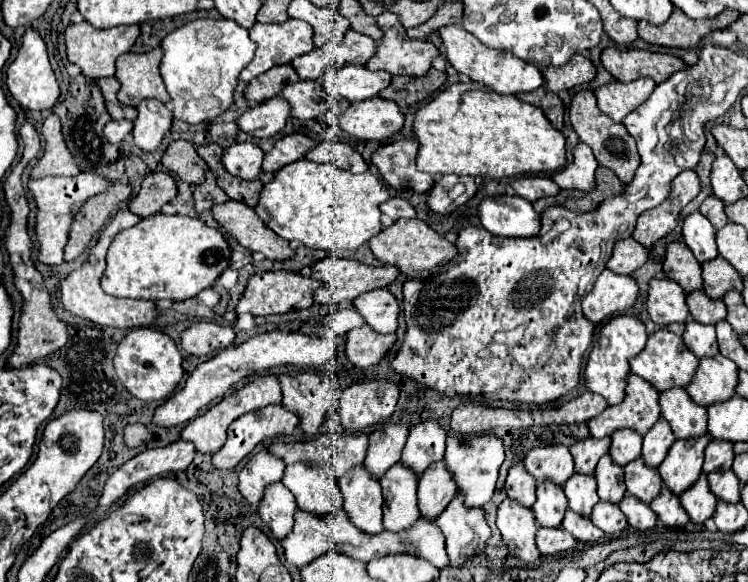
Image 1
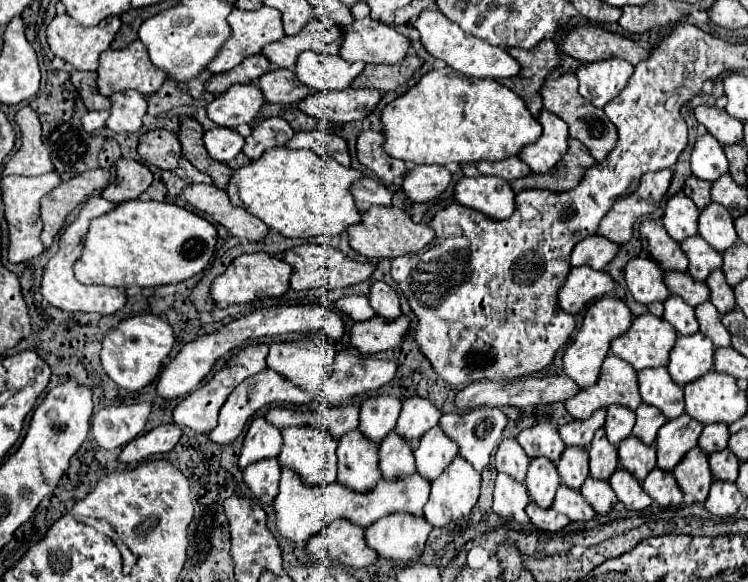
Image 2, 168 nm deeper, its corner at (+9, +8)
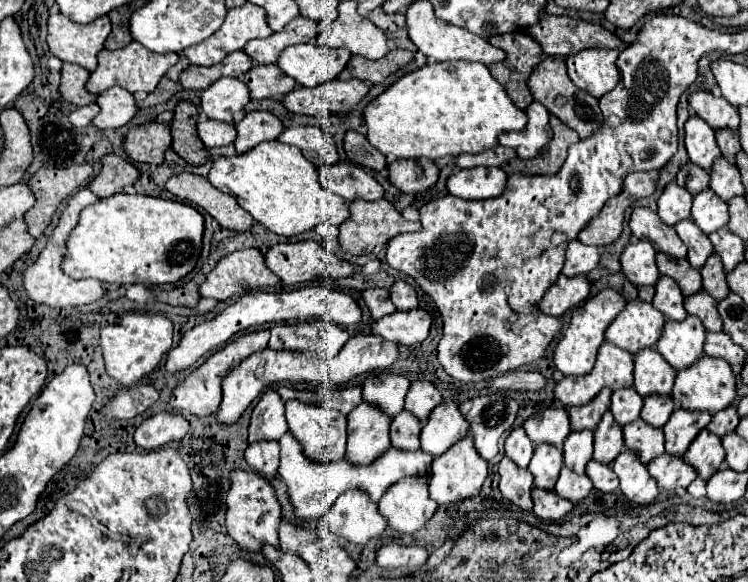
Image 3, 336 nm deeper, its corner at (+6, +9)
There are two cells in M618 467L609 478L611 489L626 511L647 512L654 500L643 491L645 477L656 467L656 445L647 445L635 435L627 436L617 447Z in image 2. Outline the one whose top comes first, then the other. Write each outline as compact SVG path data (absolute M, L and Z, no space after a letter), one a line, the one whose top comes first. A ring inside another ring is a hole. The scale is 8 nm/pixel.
M635 435L627 436L617 447L618 465L631 472L639 483L656 467L656 445L647 445Z
M620 465L609 478L609 484L626 511L647 512L647 506L654 506L654 500L643 491L642 483L639 483L631 472Z

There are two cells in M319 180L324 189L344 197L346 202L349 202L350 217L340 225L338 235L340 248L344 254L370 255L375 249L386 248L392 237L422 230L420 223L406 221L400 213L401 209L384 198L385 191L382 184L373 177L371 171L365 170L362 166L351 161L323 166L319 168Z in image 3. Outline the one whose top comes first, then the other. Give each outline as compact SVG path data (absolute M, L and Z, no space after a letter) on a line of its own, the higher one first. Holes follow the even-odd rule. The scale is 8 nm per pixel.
M351 161L319 168L319 180L324 189L344 197L346 202L379 201L385 195L382 184L373 177L371 171Z
M385 198L379 201L356 200L349 202L350 217L340 225L338 240L342 253L347 255L370 255L374 250L384 249L392 237L404 233L413 233L422 230L420 223L406 221L402 217L401 209L389 203Z

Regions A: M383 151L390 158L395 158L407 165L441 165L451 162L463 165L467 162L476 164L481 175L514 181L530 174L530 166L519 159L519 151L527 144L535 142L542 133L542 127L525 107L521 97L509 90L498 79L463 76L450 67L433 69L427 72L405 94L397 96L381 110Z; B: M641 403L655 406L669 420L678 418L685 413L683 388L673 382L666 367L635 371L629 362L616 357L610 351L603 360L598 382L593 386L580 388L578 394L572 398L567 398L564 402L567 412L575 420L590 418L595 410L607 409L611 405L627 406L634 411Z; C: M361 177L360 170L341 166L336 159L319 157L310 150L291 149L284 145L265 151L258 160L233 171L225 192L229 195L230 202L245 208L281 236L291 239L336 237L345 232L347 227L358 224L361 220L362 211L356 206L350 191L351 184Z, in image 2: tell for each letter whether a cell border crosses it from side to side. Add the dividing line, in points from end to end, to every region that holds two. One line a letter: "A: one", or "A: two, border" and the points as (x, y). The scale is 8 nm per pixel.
A: two, border (517, 156), (509, 156), (495, 161), (479, 160), (475, 163)
B: two, border (637, 371), (638, 393), (642, 402)
C: one

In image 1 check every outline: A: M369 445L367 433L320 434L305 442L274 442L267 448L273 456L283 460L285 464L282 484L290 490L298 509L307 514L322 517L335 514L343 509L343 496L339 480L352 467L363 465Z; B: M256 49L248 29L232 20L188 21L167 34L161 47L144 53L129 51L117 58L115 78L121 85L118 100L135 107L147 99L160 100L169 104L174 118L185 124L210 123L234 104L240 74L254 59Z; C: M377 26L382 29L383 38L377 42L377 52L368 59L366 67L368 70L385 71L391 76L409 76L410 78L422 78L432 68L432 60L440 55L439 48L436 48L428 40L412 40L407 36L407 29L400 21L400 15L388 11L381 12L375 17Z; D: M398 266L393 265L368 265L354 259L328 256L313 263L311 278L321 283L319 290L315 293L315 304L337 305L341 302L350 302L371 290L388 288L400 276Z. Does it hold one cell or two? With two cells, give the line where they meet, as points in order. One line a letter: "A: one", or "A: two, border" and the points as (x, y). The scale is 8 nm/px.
A: two, border (285, 467), (296, 462), (303, 462), (322, 469), (338, 481)
B: two, border (161, 47), (163, 55), (159, 63), (159, 73), (170, 99), (169, 104)
C: one
D: one

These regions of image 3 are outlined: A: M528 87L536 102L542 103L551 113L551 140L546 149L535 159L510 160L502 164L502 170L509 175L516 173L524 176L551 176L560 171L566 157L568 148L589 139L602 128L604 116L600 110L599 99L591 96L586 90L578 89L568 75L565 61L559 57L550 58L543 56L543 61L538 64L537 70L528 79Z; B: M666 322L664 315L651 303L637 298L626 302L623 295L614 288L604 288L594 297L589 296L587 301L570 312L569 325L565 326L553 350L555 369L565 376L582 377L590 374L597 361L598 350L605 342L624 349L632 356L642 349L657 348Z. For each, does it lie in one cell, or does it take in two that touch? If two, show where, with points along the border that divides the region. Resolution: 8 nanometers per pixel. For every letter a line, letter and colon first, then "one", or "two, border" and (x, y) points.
A: two, border (551, 115), (557, 116), (581, 139)
B: two, border (626, 302), (624, 309), (605, 330), (606, 341)

